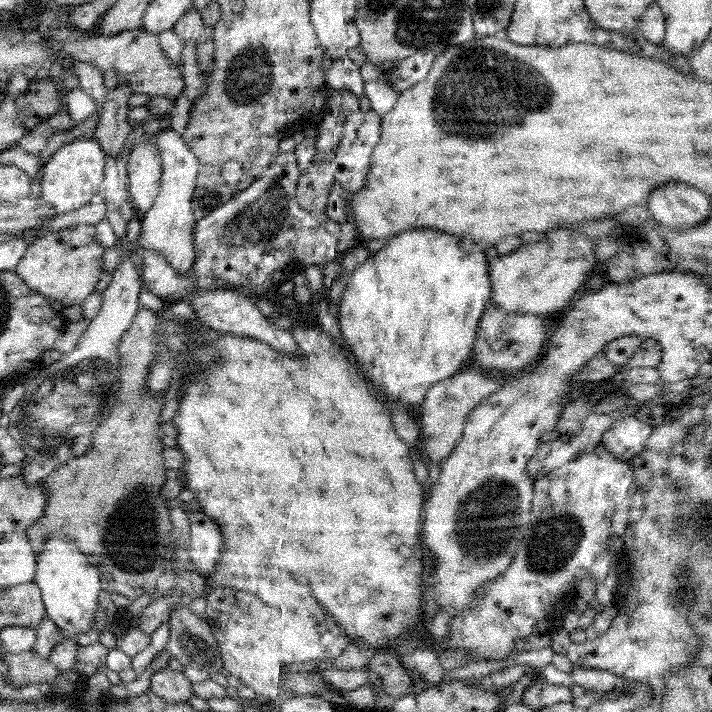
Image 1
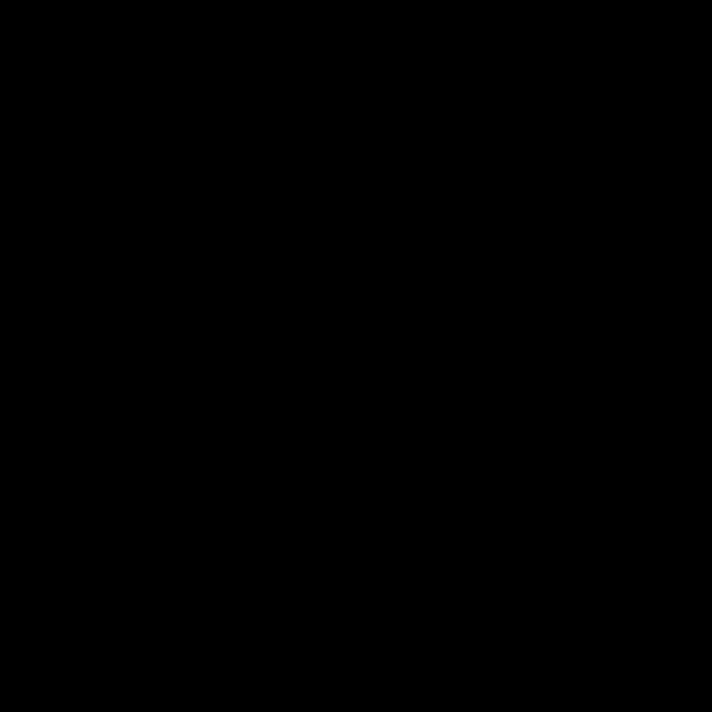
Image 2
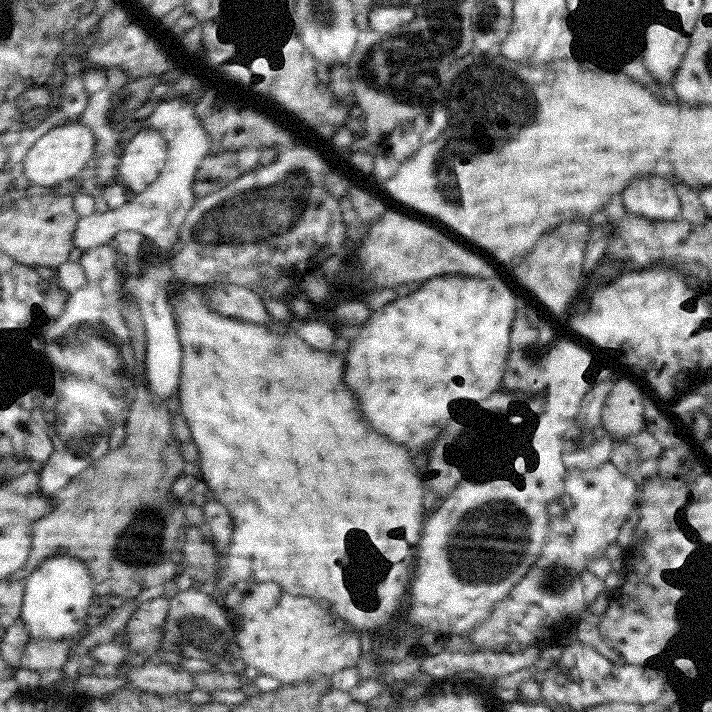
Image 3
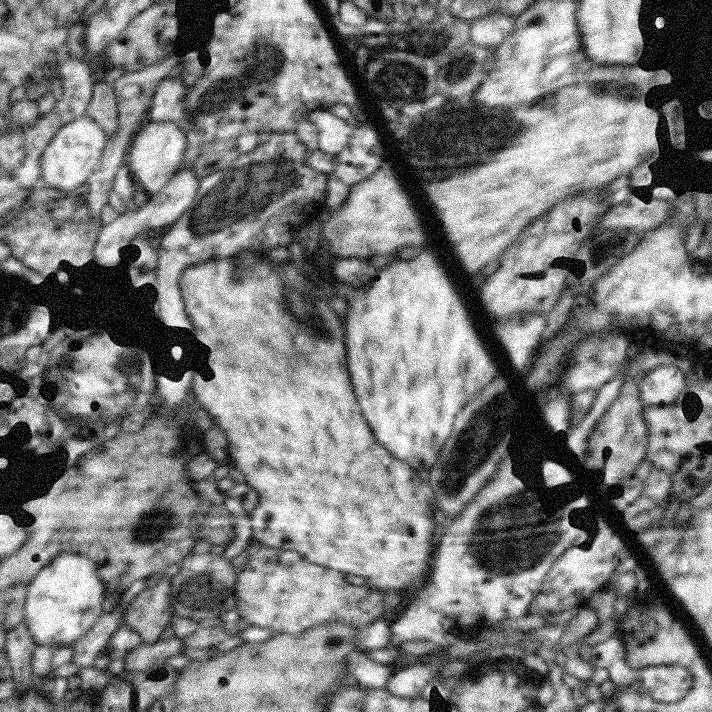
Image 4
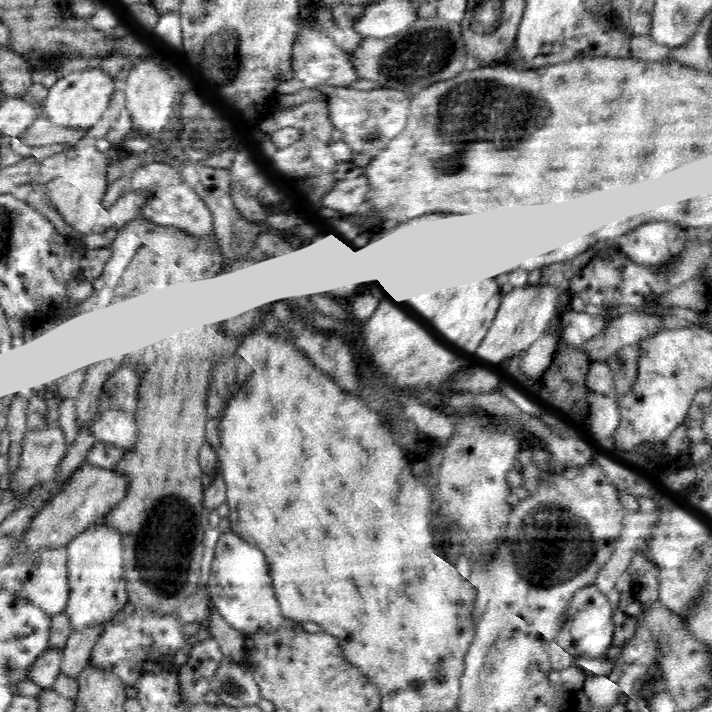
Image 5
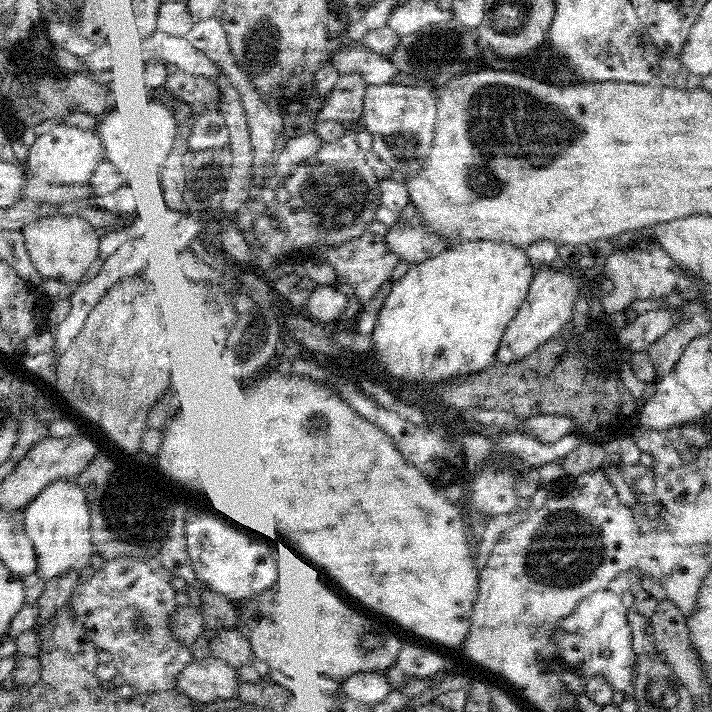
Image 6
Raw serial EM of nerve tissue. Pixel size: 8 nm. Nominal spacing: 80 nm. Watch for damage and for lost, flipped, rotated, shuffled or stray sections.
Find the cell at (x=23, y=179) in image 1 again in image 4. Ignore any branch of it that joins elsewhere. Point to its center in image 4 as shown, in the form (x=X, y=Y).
(x=10, y=148)

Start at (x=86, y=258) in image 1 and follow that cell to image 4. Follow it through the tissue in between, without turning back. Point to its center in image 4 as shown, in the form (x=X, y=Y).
(x=57, y=239)

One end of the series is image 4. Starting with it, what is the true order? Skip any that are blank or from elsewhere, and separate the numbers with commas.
4, 3, 1, 5, 6

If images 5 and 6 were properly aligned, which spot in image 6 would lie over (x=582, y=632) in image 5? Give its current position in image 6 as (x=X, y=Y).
(x=596, y=636)

